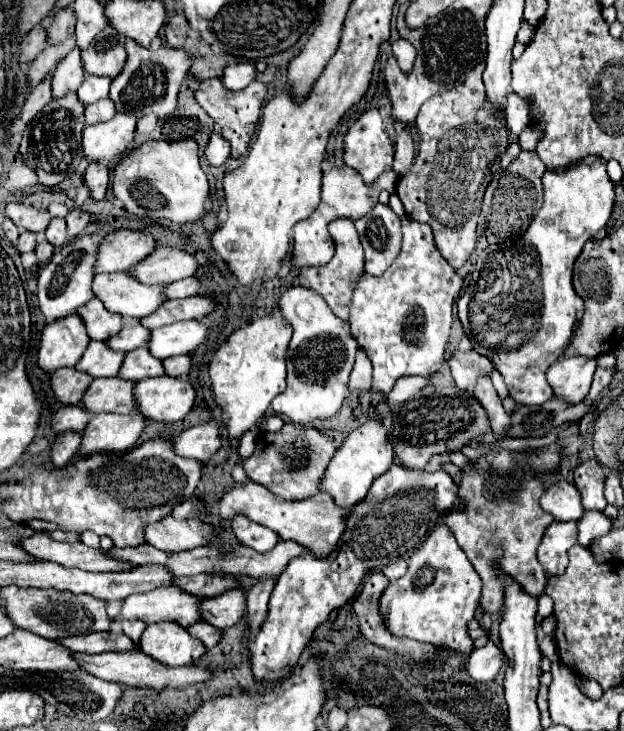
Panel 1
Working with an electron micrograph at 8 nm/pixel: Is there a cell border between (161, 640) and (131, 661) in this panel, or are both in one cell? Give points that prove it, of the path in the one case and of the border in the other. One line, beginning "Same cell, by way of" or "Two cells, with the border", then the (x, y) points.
Two cells, with the border (138, 648), (150, 658), (156, 660), (156, 662), (164, 664), (164, 666), (178, 667), (195, 664)

